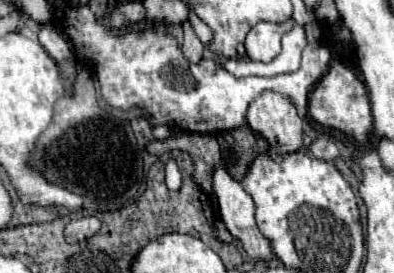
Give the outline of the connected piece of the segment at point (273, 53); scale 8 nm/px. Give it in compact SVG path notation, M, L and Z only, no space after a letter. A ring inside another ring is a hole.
M286 20L286 22L258 22L246 36L246 52L250 60L258 62L270 62L278 56L282 50L282 36L294 28L296 20Z

